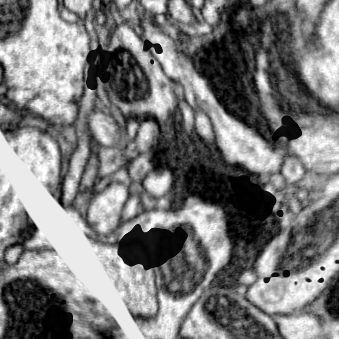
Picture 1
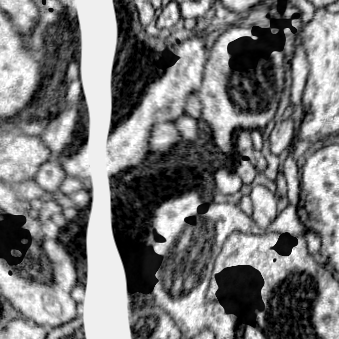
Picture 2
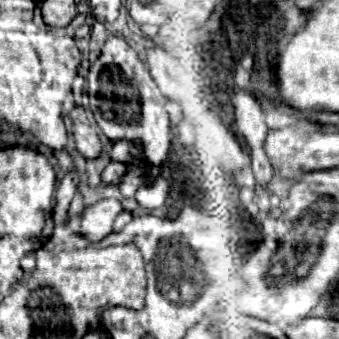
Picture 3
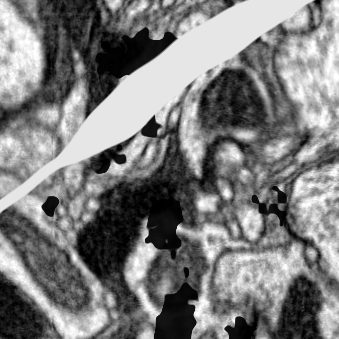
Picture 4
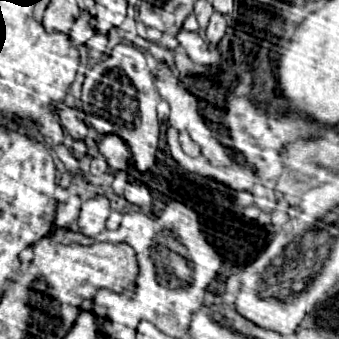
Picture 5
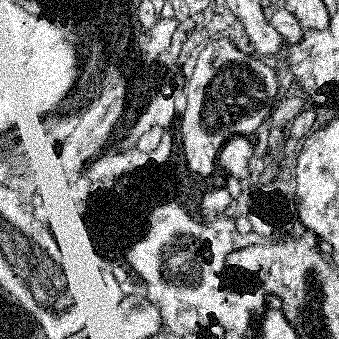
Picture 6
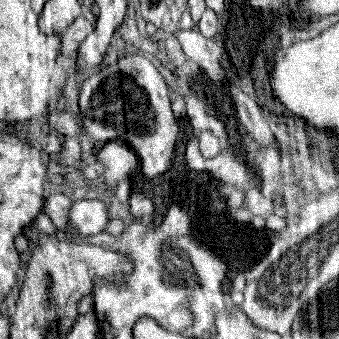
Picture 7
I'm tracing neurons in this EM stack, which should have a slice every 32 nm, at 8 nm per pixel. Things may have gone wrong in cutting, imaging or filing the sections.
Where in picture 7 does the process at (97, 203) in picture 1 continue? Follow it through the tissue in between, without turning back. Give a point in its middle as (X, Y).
(90, 216)

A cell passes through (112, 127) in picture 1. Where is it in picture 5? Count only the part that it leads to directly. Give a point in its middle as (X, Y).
(71, 120)

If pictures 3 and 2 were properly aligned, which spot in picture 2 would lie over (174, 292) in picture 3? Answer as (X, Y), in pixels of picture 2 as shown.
(186, 280)

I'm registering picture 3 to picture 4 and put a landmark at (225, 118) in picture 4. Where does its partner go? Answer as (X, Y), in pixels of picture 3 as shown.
(124, 122)

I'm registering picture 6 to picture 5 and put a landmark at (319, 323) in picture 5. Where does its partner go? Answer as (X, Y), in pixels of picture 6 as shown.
(27, 332)

